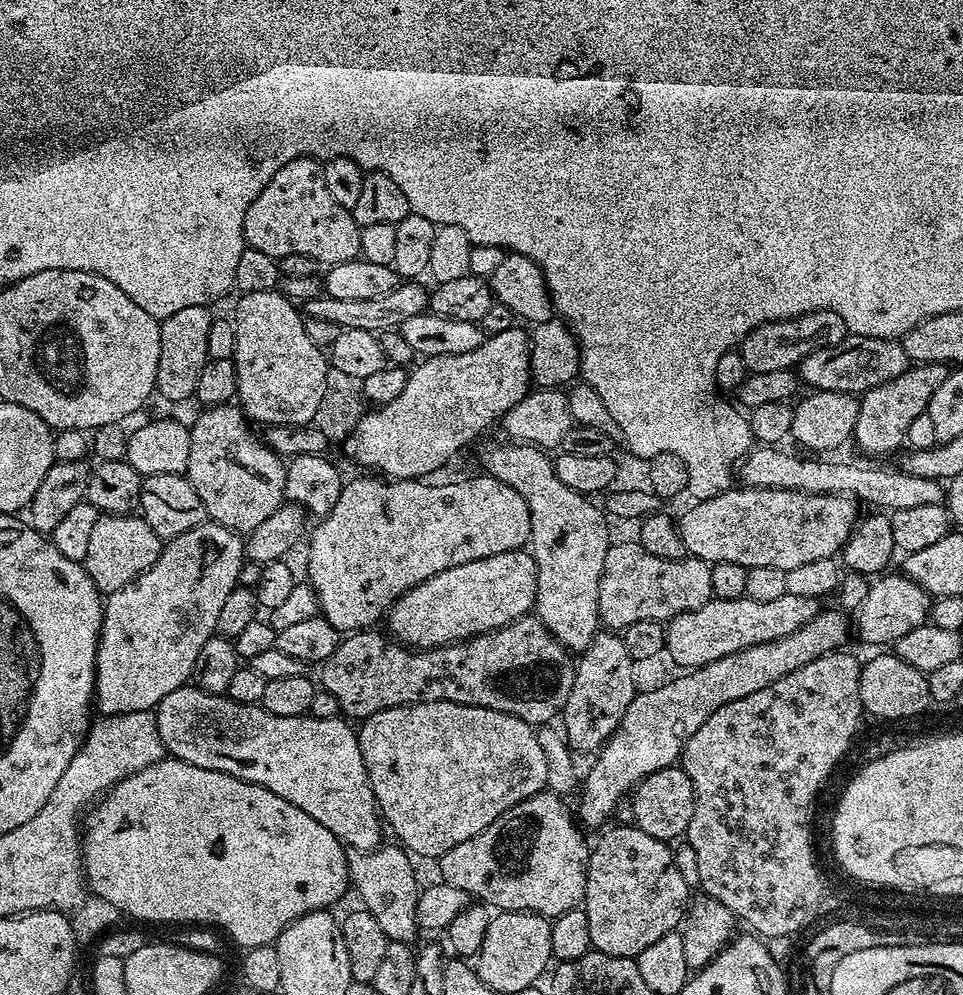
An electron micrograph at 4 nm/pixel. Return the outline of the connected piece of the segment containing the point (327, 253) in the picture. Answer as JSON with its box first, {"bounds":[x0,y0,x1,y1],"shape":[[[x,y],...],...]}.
{"bounds":[244,156,361,266],"shape":[[[299,156],[286,166],[282,166],[266,182],[262,194],[250,202],[244,219],[244,243],[262,254],[270,254],[277,261],[286,255],[305,255],[316,259],[320,266],[331,266],[338,262],[350,262],[360,256],[361,225],[346,206],[338,206],[338,201],[326,190],[324,169],[321,161],[311,156]]]}

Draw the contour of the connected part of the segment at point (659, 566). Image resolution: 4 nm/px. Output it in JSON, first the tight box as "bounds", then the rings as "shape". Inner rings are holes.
{"bounds":[598,542,713,630],"shape":[[[632,542],[632,544],[613,543],[606,554],[606,566],[602,570],[600,589],[598,590],[598,606],[600,607],[600,619],[603,627],[608,630],[622,630],[626,626],[631,626],[633,622],[646,622],[647,620],[667,622],[686,610],[698,610],[698,606],[706,606],[706,602],[713,599],[712,587],[710,586],[711,573],[712,565],[706,560],[699,560],[697,556],[686,555],[681,560],[667,560],[666,558],[658,558],[654,554],[650,554],[639,542]]]}

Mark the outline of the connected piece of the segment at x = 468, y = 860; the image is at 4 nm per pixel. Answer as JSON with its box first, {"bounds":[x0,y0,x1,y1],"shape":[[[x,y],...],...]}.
{"bounds":[439,790,590,918],"shape":[[[545,790],[518,802],[518,806],[510,806],[510,810],[490,822],[482,834],[458,842],[454,850],[446,850],[446,854],[439,857],[439,879],[450,886],[458,886],[458,890],[466,890],[473,901],[483,902],[502,912],[536,912],[540,916],[555,918],[566,914],[566,910],[581,907],[590,844],[584,841],[585,829],[578,823],[573,809],[572,812],[568,809],[567,802],[563,795]]]}

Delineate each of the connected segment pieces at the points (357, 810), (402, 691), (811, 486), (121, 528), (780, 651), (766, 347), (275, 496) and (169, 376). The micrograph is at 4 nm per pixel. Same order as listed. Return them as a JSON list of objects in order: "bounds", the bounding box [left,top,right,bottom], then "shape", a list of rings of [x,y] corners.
[{"bounds":[154,686,382,852],"shape":[[[185,686],[166,694],[154,711],[158,734],[162,734],[164,750],[169,757],[202,766],[202,770],[225,772],[234,778],[262,786],[278,794],[278,798],[286,798],[298,806],[298,810],[306,810],[314,822],[322,822],[322,826],[326,826],[326,830],[330,830],[330,834],[337,836],[345,846],[362,852],[381,847],[382,817],[376,807],[366,762],[362,758],[357,729],[351,728],[347,719],[334,716],[318,718],[311,714],[278,718],[278,714],[270,714],[259,704],[234,702],[227,694],[215,696],[195,686]]]},{"bounds":[319,614,576,726],"shape":[[[532,614],[507,624],[505,628],[483,632],[471,640],[423,650],[413,650],[397,642],[391,635],[376,631],[361,630],[345,635],[334,654],[330,654],[330,658],[326,658],[324,663],[319,665],[319,687],[338,698],[338,706],[345,717],[367,718],[387,708],[407,704],[454,702],[486,710],[498,710],[502,714],[517,716],[527,724],[544,726],[555,721],[552,719],[555,716],[557,719],[563,713],[571,687],[574,686],[576,664],[573,653],[558,643],[550,634],[550,630],[546,630],[544,623]]]},{"bounds":[738,446,946,513],"shape":[[[756,446],[744,457],[738,468],[740,476],[749,488],[785,488],[810,494],[838,494],[851,496],[863,504],[873,504],[873,509],[887,510],[889,513],[898,510],[911,510],[913,506],[934,506],[944,504],[946,488],[939,480],[918,478],[903,470],[895,472],[892,468],[879,468],[879,463],[855,464],[852,460],[840,460],[831,464],[828,458],[808,458],[799,460],[792,452],[783,452],[780,446]]]},{"bounds":[82,514,161,594],"shape":[[[101,514],[98,522],[94,522],[94,530],[86,546],[86,558],[82,563],[96,589],[101,594],[111,594],[122,590],[122,586],[150,570],[150,566],[158,562],[161,547],[161,540],[154,534],[154,530],[150,530],[143,516]]]},{"bounds":[578,611,850,830],"shape":[[[820,611],[806,622],[806,626],[794,630],[794,634],[786,634],[786,638],[746,646],[746,650],[726,654],[726,658],[718,658],[701,668],[681,671],[676,674],[680,676],[666,681],[653,692],[637,691],[622,715],[621,724],[600,748],[588,777],[583,777],[578,794],[579,823],[588,830],[603,829],[624,792],[631,793],[636,785],[659,768],[673,767],[684,751],[685,742],[697,732],[702,722],[706,722],[706,718],[710,718],[710,714],[714,714],[714,710],[718,710],[718,706],[746,698],[746,694],[755,694],[770,686],[770,682],[786,678],[786,674],[798,670],[798,666],[806,666],[806,662],[814,662],[814,658],[843,649],[847,645],[844,643],[848,640],[848,632],[850,636],[850,620],[843,611],[835,611]]]},{"bounds":[738,310,849,374],"shape":[[[814,310],[789,320],[771,320],[746,334],[740,343],[738,351],[742,354],[742,362],[746,362],[749,373],[761,372],[766,374],[770,370],[792,370],[810,354],[819,348],[834,346],[842,342],[849,335],[846,322],[834,310]]]},{"bounds":[186,403,285,534],"shape":[[[235,403],[204,408],[201,413],[190,424],[190,462],[186,473],[190,486],[194,486],[198,498],[202,498],[202,506],[209,521],[226,526],[237,534],[252,532],[254,526],[266,522],[266,518],[270,518],[270,514],[274,514],[274,510],[278,510],[285,503],[285,461],[275,452],[271,452],[257,433],[256,436],[252,433],[253,425]]]},{"bounds":[156,306,214,400],"shape":[[[186,306],[178,314],[170,314],[160,325],[162,354],[158,354],[158,374],[156,375],[156,392],[168,400],[184,400],[193,395],[198,384],[198,374],[210,362],[206,342],[210,335],[210,326],[214,316],[208,308]]]}]

